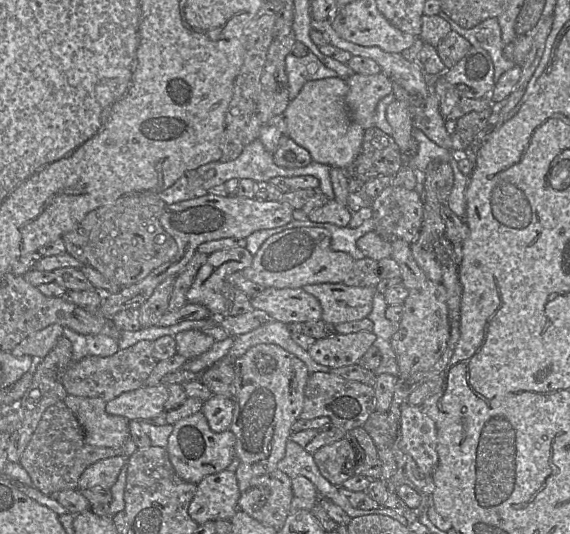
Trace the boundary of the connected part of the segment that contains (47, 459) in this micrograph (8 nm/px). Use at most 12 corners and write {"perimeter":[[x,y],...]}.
{"perimeter":[[64,401],[43,413],[19,464],[57,500],[88,466],[125,455],[89,445]]}

